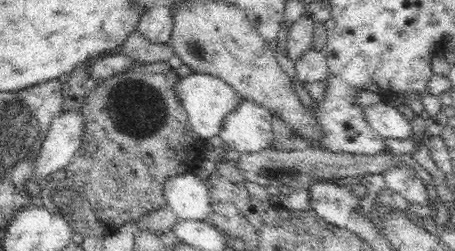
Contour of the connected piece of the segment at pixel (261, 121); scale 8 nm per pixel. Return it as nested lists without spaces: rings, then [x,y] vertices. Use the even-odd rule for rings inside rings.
[[[242,98],[237,107],[226,115],[218,137],[222,138],[228,151],[239,154],[258,152],[267,149],[275,141],[271,120],[272,113],[268,109]]]

